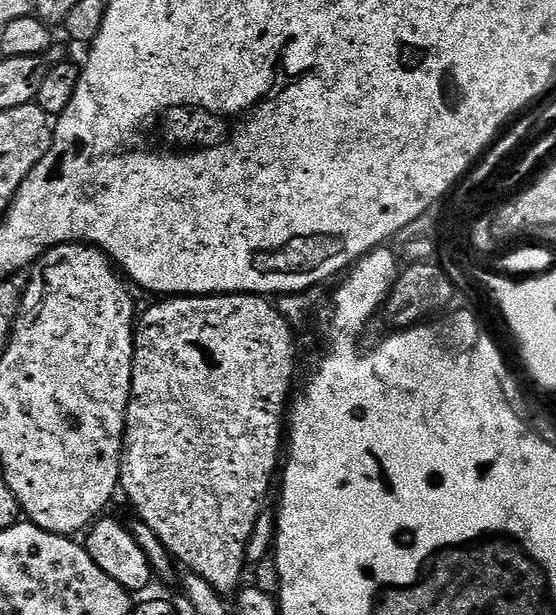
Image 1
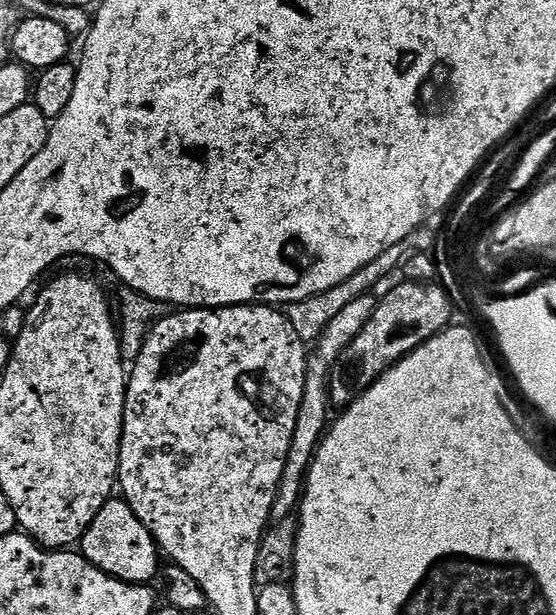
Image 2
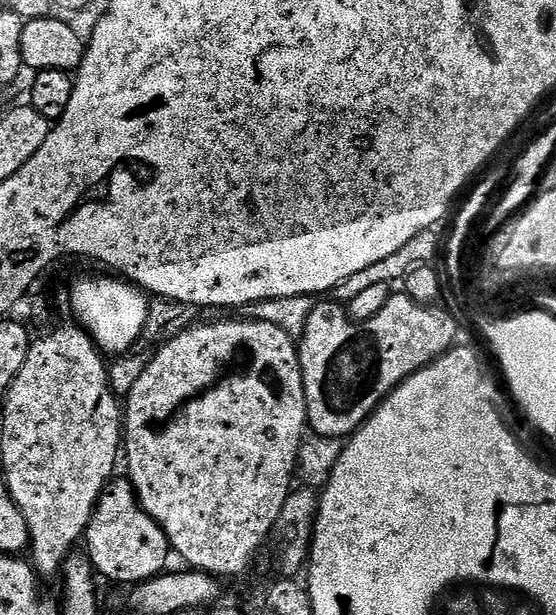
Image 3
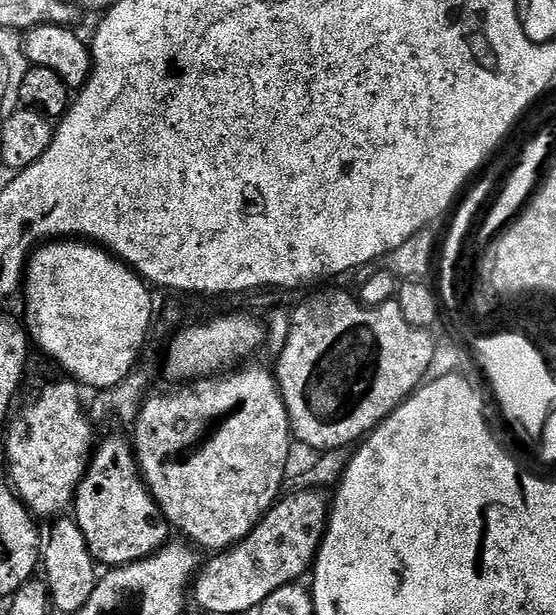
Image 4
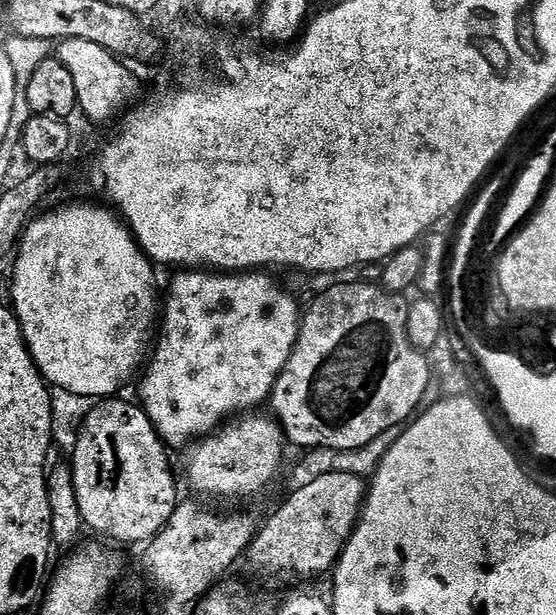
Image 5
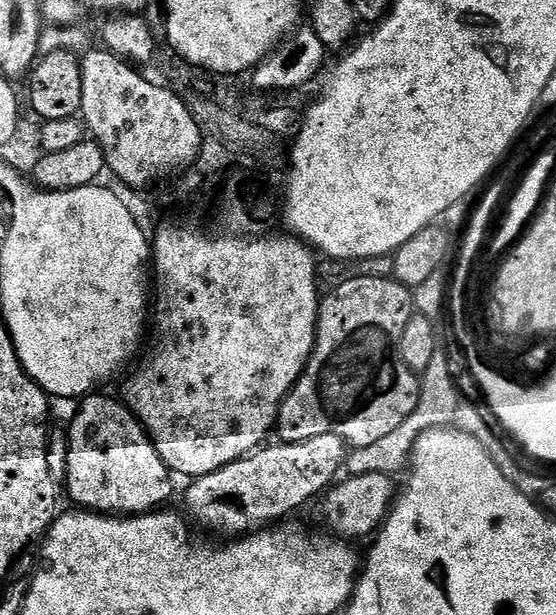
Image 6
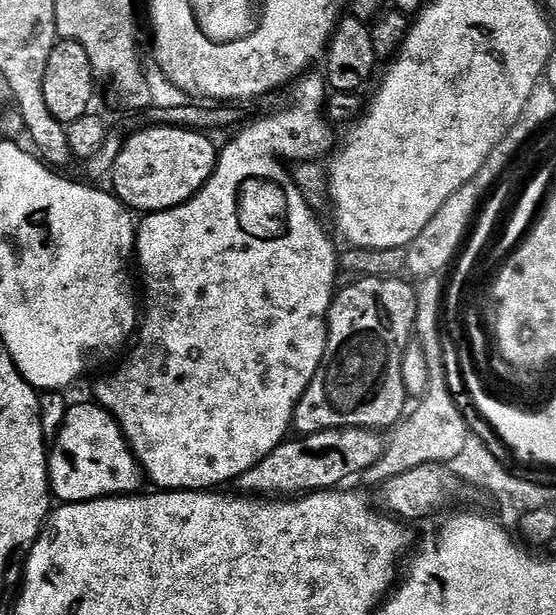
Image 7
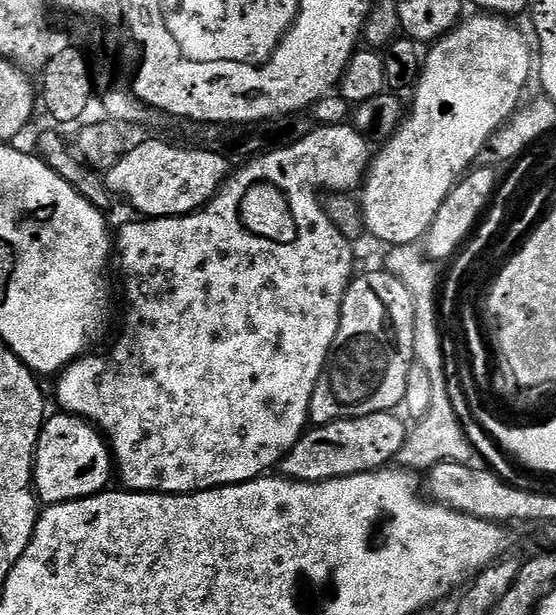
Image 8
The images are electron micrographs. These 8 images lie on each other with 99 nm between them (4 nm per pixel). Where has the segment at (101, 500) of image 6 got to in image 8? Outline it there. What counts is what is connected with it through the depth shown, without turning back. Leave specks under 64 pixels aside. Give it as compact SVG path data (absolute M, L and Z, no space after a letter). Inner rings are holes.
M57 411L57 416L49 415L40 429L36 443L36 463L32 469L32 483L41 505L65 504L68 500L85 500L87 496L97 496L105 491L114 480L114 457L108 447L108 441L99 428L81 416L70 412Z

